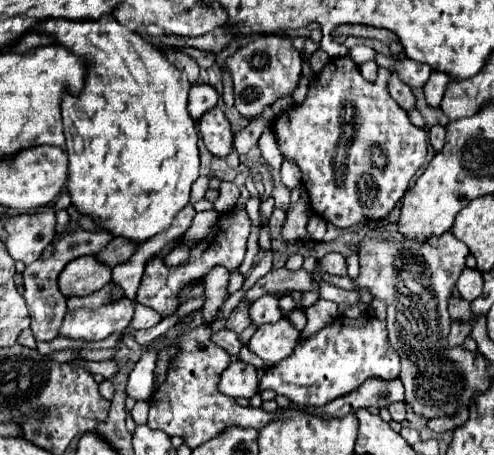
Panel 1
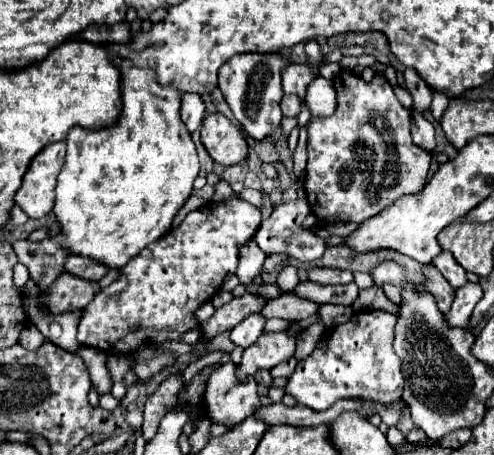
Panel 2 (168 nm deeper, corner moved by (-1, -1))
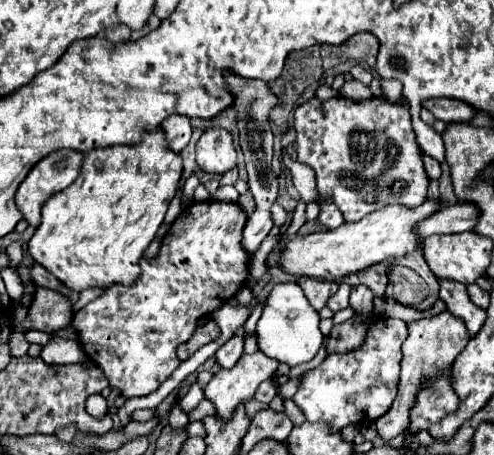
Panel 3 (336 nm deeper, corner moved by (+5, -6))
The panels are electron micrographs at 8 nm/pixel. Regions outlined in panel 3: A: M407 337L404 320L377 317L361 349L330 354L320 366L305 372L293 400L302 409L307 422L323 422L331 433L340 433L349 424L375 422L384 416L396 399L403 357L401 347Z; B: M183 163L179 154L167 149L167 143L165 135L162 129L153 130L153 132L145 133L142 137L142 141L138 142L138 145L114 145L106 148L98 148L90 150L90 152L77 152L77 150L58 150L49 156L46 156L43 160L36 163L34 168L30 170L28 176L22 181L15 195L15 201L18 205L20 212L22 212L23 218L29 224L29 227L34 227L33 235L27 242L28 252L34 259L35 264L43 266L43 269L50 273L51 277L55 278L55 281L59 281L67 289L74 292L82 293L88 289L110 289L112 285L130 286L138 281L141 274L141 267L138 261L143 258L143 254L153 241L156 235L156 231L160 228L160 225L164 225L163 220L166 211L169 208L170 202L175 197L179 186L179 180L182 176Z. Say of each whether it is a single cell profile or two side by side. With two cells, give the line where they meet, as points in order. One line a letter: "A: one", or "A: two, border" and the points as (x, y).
A: one
B: two, border (85, 153), (80, 173), (67, 187), (54, 193), (41, 206), (40, 222), (35, 228)

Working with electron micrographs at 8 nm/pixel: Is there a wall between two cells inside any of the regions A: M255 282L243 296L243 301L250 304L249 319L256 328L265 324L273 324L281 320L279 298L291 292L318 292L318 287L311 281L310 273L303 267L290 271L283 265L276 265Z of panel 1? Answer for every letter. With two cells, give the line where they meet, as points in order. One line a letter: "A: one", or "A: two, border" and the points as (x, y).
A: two, border (279, 297), (267, 293), (250, 304)

